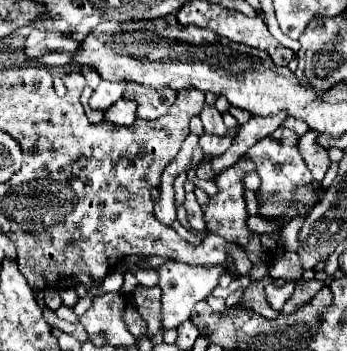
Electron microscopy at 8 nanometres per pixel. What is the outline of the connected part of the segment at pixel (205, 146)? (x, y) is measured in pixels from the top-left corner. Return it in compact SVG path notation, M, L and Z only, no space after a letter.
M240 126L236 127L236 129L229 129L228 135L224 135L222 137L202 133L202 135L200 135L200 139L198 139L198 147L202 149L202 161L206 161L206 159L214 159L214 157L222 155L222 153L230 147L232 137L237 135L239 129Z

